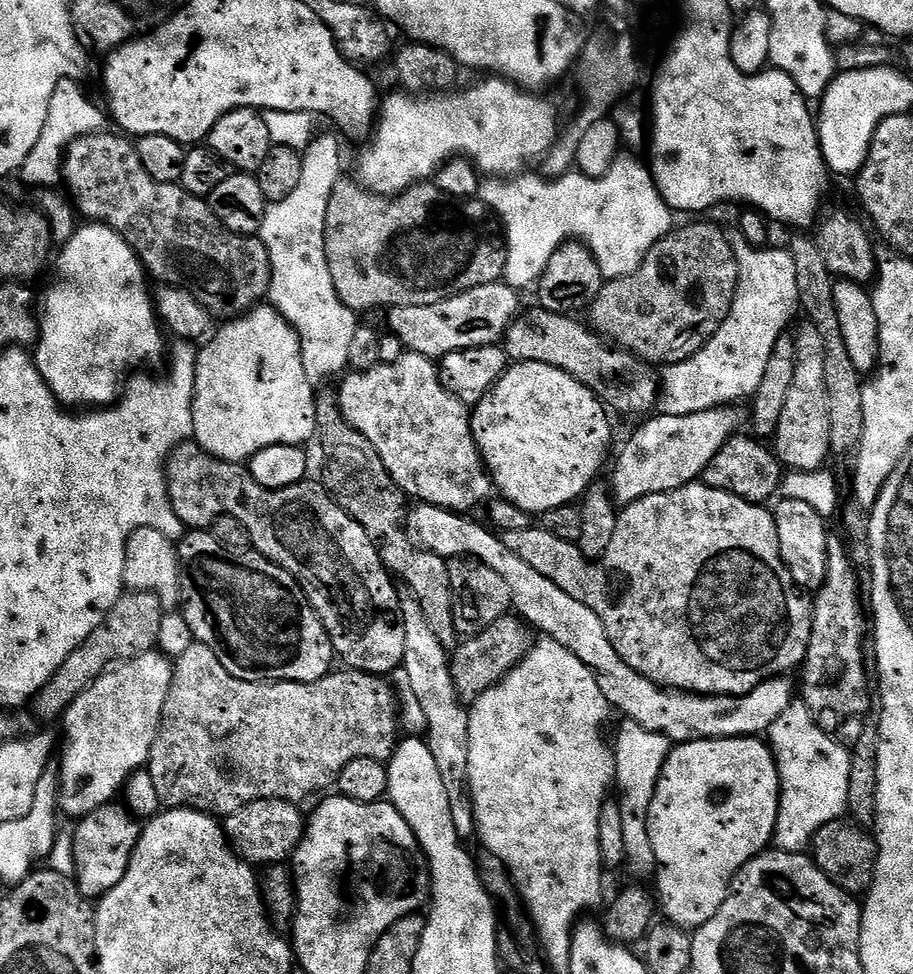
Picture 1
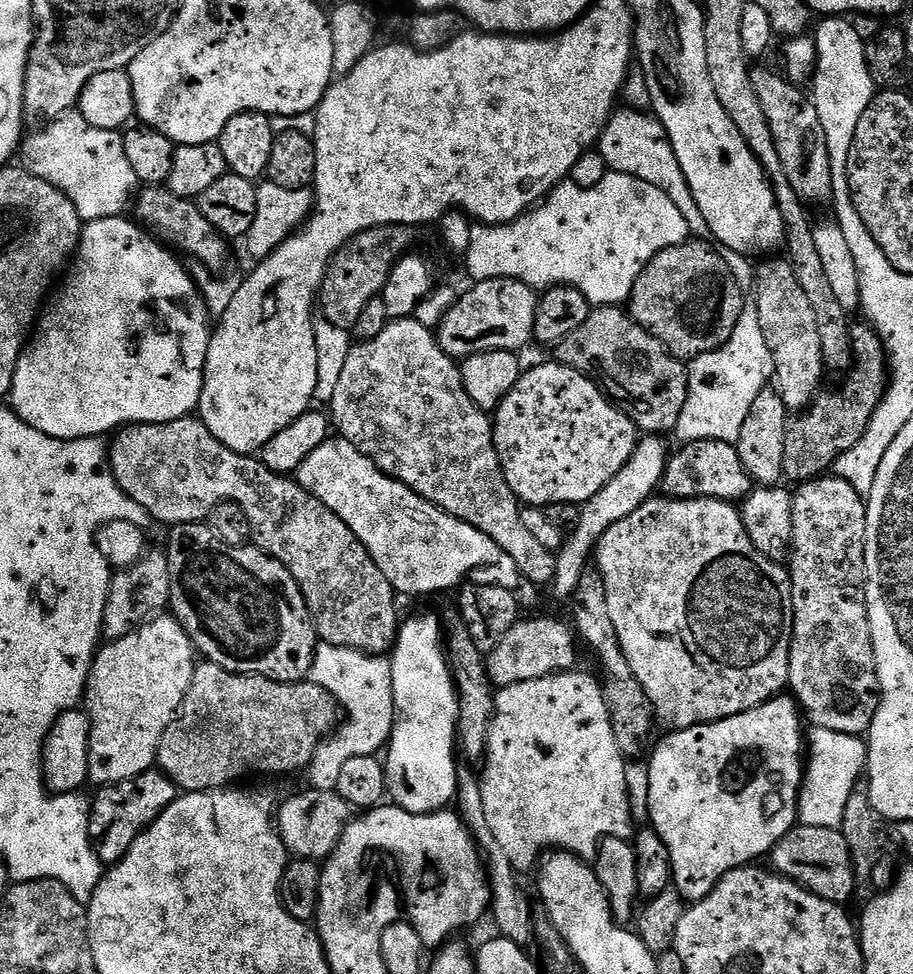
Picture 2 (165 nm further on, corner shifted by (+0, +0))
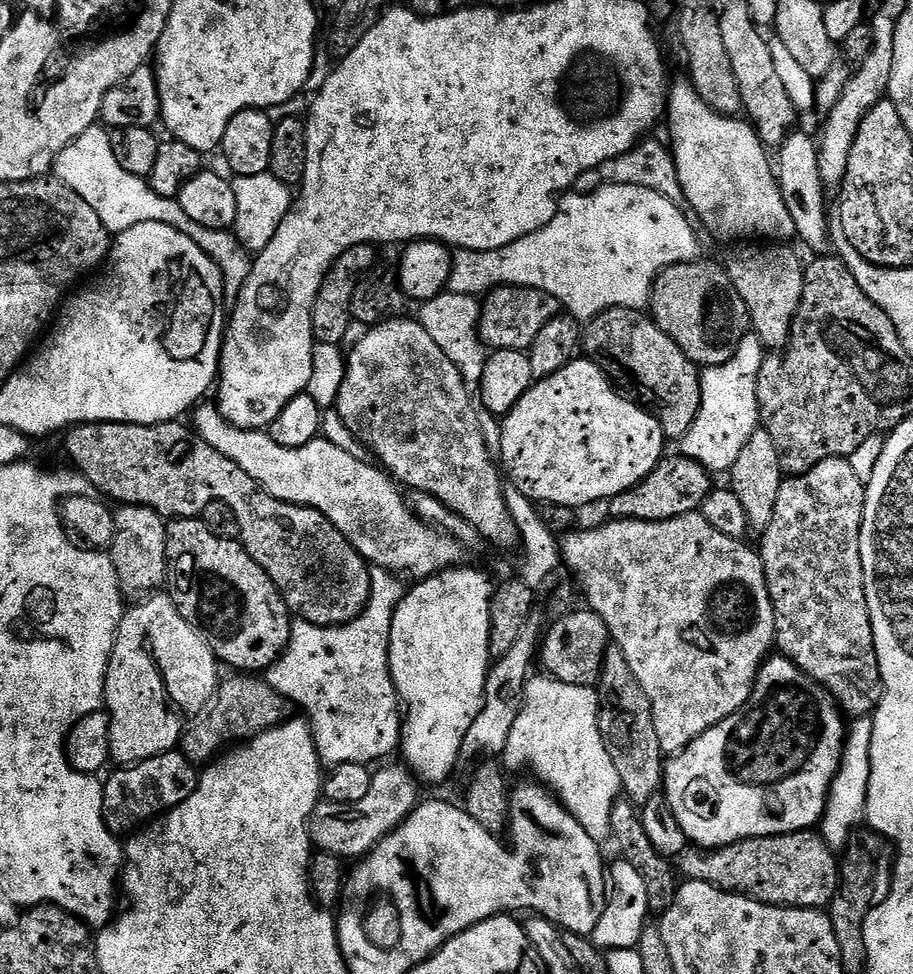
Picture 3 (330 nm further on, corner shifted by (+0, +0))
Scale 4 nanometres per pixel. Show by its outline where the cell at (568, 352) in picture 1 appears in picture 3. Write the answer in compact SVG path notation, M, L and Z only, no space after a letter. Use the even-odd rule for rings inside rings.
M608 308L587 321L582 332L582 352L608 379L627 390L660 420L665 437L678 442L694 426L702 402L701 369L666 334L647 311L639 308Z

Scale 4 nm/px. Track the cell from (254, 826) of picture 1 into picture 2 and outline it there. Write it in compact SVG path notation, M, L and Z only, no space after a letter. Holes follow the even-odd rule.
M313 787L307 791L300 792L297 796L288 796L281 804L279 801L274 823L289 857L323 862L338 846L346 826L352 823L354 809L336 791L323 792Z

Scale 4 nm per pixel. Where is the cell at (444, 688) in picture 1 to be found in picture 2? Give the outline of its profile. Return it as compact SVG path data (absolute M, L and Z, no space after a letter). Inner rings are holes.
M468 766L461 767L456 773L456 800L458 815L468 827L468 832L475 838L476 847L480 849L480 854L484 862L484 867L488 873L488 888L492 892L492 902L490 905L490 920L496 923L496 928L501 937L512 940L518 945L528 946L534 940L532 930L532 917L534 908L528 905L528 900L524 897L524 892L520 889L521 877L516 868L510 866L510 857L507 856L498 838L494 838L494 830L490 830L490 822L486 822L486 806L482 806L482 786L480 776L472 773L473 769Z

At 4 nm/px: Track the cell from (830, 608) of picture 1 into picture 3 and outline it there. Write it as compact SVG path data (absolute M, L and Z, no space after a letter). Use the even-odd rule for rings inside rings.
M839 456L818 462L818 466L801 476L788 476L778 490L774 518L759 537L758 543L770 598L776 611L776 648L822 685L852 718L875 713L884 696L860 553L860 524L864 521L865 491L865 481L854 474L851 459Z

